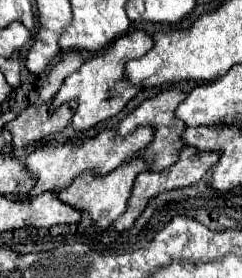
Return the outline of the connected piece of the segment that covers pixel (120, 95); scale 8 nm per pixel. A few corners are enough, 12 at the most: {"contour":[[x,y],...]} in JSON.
{"contour":[[145,31],[119,37],[63,81],[51,111],[79,101],[75,131],[111,119],[139,91],[125,63],[153,47]]}

